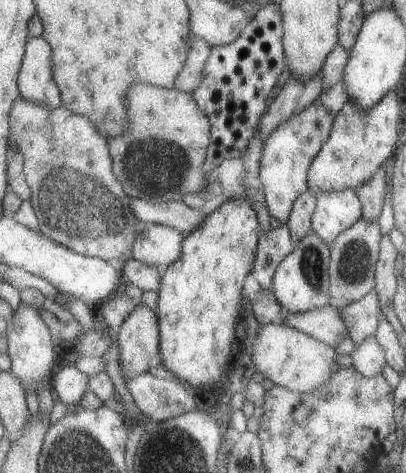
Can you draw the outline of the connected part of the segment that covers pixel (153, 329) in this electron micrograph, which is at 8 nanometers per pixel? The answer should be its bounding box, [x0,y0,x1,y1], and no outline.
[117,303,161,381]

